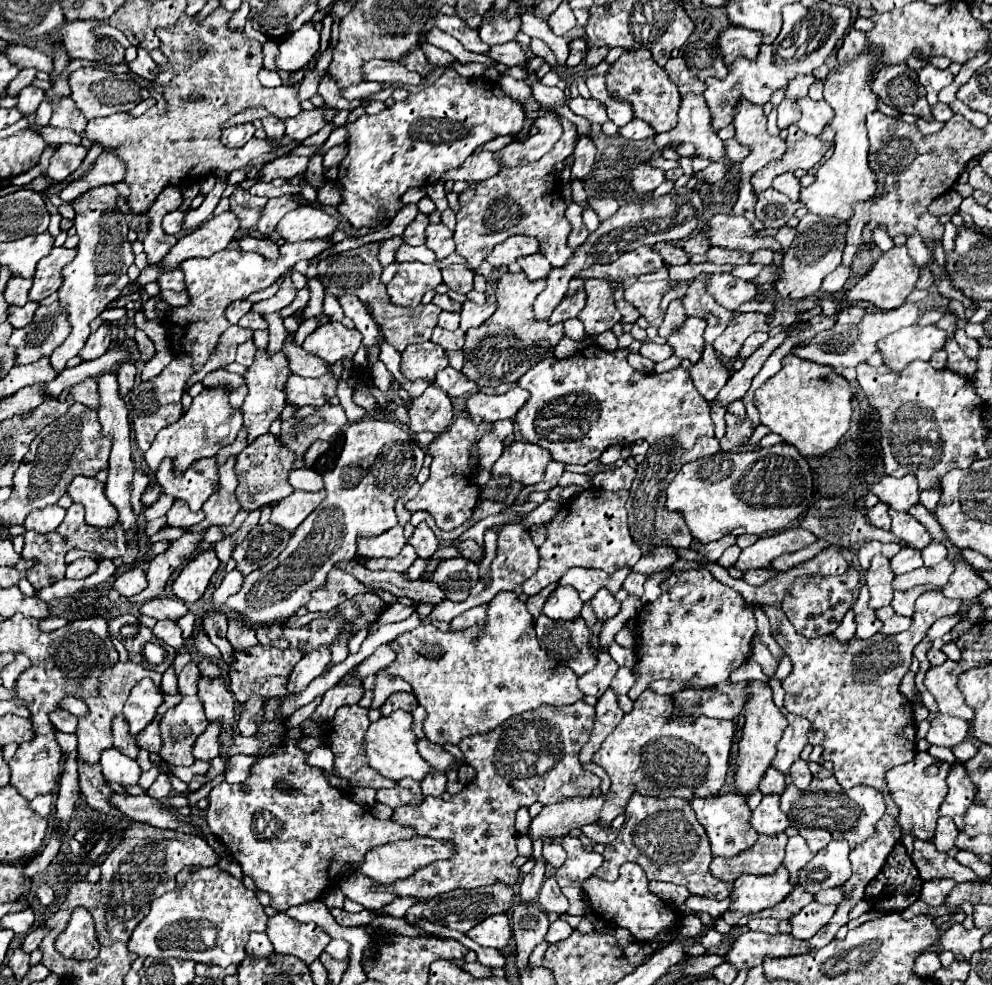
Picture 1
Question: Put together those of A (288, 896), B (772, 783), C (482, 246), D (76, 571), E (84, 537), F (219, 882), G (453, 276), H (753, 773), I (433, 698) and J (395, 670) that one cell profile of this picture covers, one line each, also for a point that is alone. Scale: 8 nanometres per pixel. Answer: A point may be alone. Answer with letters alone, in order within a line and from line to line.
A
B
C
D
E
F
G
H
I J

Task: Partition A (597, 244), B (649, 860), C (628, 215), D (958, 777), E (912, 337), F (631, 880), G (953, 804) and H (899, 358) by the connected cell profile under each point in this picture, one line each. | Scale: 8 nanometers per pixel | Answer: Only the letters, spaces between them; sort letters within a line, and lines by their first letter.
A C
B
D G
E H
F

